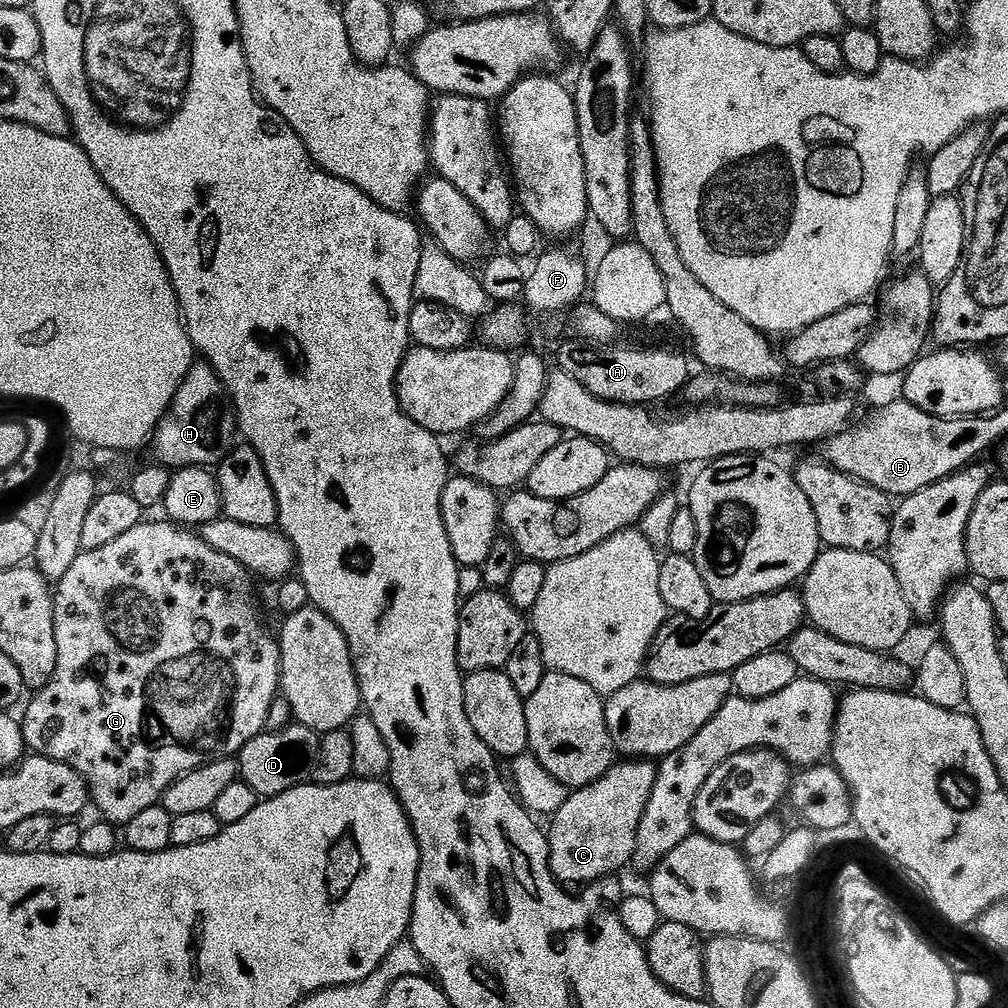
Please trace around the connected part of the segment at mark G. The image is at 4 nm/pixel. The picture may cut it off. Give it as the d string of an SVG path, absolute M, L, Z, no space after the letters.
M141 522L138 526L134 526L134 530L129 530L127 534L122 534L122 538L117 538L114 542L109 542L107 546L102 546L102 550L90 550L89 552L81 552L78 558L74 558L74 566L70 566L70 570L66 570L66 574L55 585L54 599L54 638L58 642L58 660L54 666L54 672L46 687L39 689L35 693L36 696L28 704L28 709L22 717L22 725L24 732L25 745L35 755L45 756L51 760L62 762L66 766L70 766L81 778L86 782L88 787L88 795L91 803L96 804L96 808L101 812L103 819L113 826L123 826L130 822L130 818L135 818L138 814L142 814L142 810L150 810L157 807L163 799L164 792L171 786L180 776L185 776L187 772L192 772L196 768L202 767L204 764L212 764L215 760L226 760L235 757L242 750L242 746L246 746L246 742L250 742L255 736L265 731L268 720L268 711L272 708L272 699L278 696L281 691L280 687L280 646L275 635L272 636L264 629L264 624L260 621L260 608L256 605L256 588L253 577L238 562L234 562L234 558L229 558L227 554L218 554L218 550L214 550L214 546L210 546L195 531L189 530L187 527L171 522L163 522L164 524L148 524L149 522Z

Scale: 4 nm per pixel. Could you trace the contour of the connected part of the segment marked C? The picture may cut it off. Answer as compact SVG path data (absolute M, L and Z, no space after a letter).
M628 758L623 762L613 763L612 769L605 776L598 778L585 788L577 788L569 795L568 801L551 817L552 829L547 829L548 864L552 867L552 875L564 886L580 884L587 886L595 880L611 877L619 868L628 868L634 854L634 842L638 834L638 826L642 822L642 814L646 810L646 802L652 793L656 781L657 765L644 758Z

